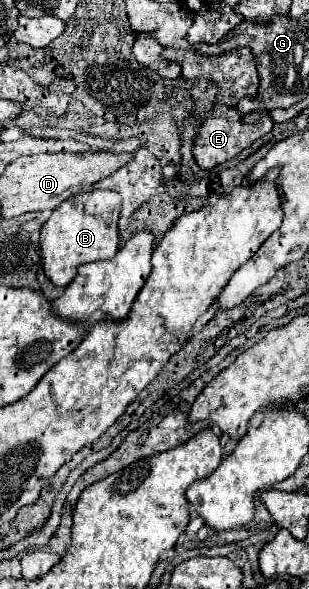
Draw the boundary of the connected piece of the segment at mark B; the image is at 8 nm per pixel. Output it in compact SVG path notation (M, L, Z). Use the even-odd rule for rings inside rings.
M86 191L56 207L40 231L42 269L54 287L68 287L78 275L78 265L112 259L118 251L116 221L120 215L120 195L116 191Z

